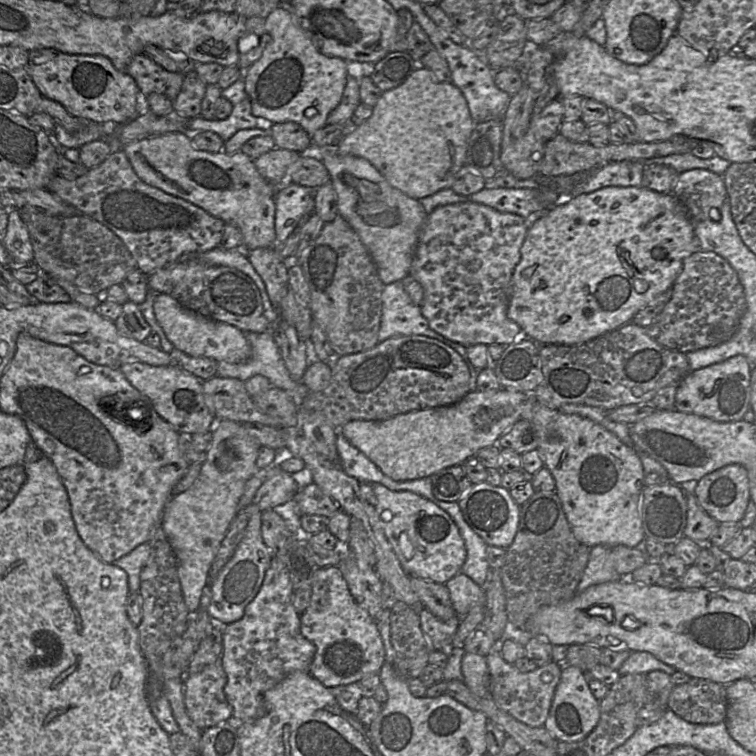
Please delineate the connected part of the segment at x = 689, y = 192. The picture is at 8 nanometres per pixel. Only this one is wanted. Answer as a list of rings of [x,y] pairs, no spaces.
[[[705,169],[680,173],[672,194],[682,203],[694,223],[719,221],[719,209],[727,199],[723,176]]]

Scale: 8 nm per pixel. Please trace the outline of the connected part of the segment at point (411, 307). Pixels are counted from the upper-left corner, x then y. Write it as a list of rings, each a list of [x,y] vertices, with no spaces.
[[[395,281],[383,287],[382,314],[377,337],[379,341],[383,341],[404,335],[428,336],[453,348],[469,369],[469,391],[477,390],[479,370],[469,361],[466,347],[432,330],[421,312],[420,305],[412,302],[401,281]]]

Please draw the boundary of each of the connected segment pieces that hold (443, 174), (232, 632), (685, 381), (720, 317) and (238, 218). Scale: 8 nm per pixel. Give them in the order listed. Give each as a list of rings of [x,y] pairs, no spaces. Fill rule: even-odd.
[[[417,66],[399,86],[382,92],[372,115],[359,126],[353,126],[337,146],[313,148],[312,153],[350,155],[368,160],[394,188],[420,200],[436,192],[451,188],[456,173],[464,166],[468,140],[474,129],[467,101],[453,83],[438,81],[427,68]]]
[[[273,557],[259,592],[246,606],[243,617],[227,624],[222,631],[219,662],[227,676],[224,693],[233,709],[231,720],[236,724],[261,717],[264,714],[264,693],[289,674],[295,671],[309,673],[316,649],[301,634],[300,615],[292,604],[293,592],[285,564]]]
[[[736,355],[719,363],[690,371],[678,383],[675,409],[693,413],[718,422],[743,420],[751,409],[752,365],[744,355]]]
[[[712,251],[695,252],[685,258],[671,292],[671,299],[644,330],[660,345],[679,352],[714,347],[730,340],[747,309],[737,272],[727,260]]]
[[[167,132],[121,146],[138,177],[153,187],[199,206],[210,215],[239,228],[243,250],[273,247],[275,233],[275,194],[278,185],[265,179],[248,155],[196,149],[190,134]]]

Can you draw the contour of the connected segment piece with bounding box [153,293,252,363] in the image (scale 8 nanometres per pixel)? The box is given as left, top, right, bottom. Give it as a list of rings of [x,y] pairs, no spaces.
[[[165,293],[155,296],[153,310],[155,318],[174,348],[194,357],[207,357],[215,361],[242,363],[249,359],[252,348],[244,332],[235,326],[207,318],[182,306]]]

